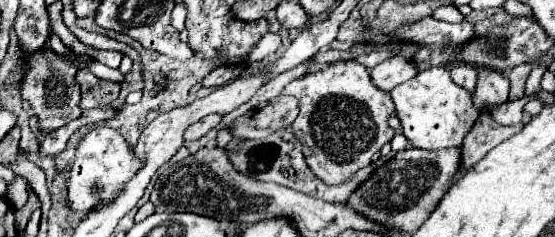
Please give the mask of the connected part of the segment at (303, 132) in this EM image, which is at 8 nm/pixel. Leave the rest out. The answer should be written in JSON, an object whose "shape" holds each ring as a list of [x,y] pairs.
{"shape":[[[338,60],[338,62],[328,64],[322,70],[310,72],[290,82],[282,90],[282,94],[292,94],[300,100],[300,114],[292,122],[292,130],[302,144],[308,168],[328,186],[336,186],[336,184],[344,184],[352,180],[352,176],[360,168],[368,166],[372,156],[380,152],[380,148],[394,138],[394,130],[388,126],[388,118],[394,114],[392,98],[386,92],[380,92],[380,88],[372,84],[370,72],[356,60],[346,60],[346,62]]]}

